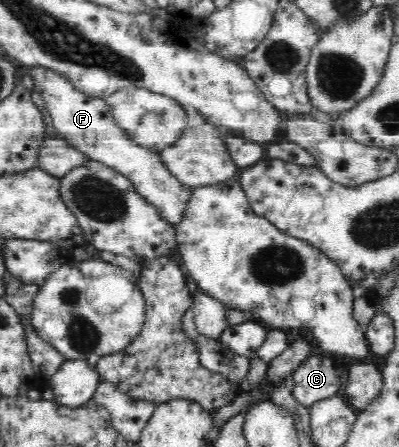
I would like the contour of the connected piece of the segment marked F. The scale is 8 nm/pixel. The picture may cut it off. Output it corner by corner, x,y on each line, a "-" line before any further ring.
42,66
29,67
22,78
22,85
32,93
40,93
45,99
59,138
88,155
90,161
102,163
125,175
138,191
161,210
165,218
174,225
178,224
191,188
182,185
170,173
160,153
139,146
129,133
117,126
105,99
83,93
62,73

